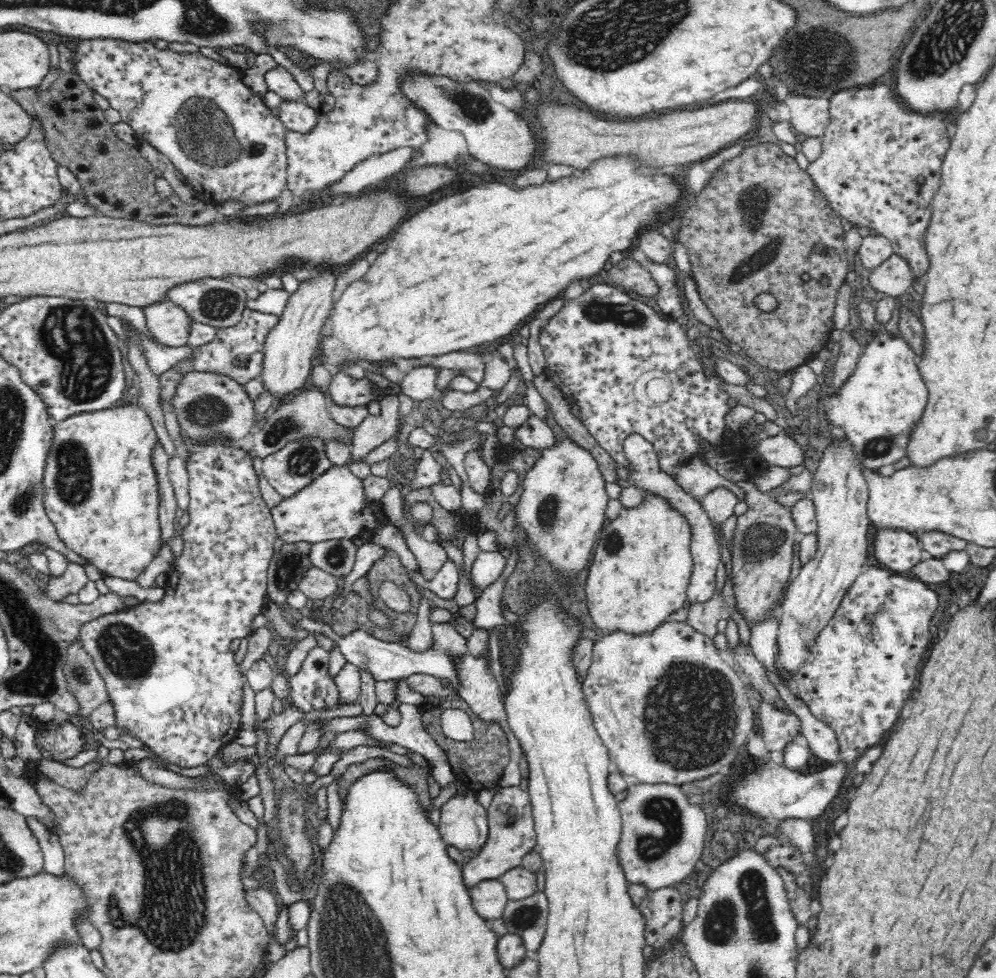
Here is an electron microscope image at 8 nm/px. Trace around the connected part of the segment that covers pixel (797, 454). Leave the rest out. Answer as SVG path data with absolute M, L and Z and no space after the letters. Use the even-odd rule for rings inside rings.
M783 432L777 436L770 436L760 443L760 451L770 465L784 468L796 468L806 464L802 446L786 436Z

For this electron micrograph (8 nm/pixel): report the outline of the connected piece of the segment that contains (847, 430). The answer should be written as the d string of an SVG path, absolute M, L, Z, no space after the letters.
M888 332L876 334L864 348L854 374L842 386L840 398L836 395L825 397L828 419L834 423L837 432L846 434L854 443L856 456L860 457L868 470L876 471L880 466L898 462L907 454L912 432L918 427L928 404L928 387L924 384L918 367L919 360L917 353L904 337Z

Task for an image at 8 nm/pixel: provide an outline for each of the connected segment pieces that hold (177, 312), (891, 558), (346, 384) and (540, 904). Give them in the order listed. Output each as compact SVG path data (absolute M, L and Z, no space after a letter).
M166 300L145 308L151 335L170 347L188 345L195 319L174 300Z
M880 532L876 537L874 555L892 572L908 575L913 566L924 560L921 539L909 532Z
M340 371L332 374L328 392L338 405L367 408L374 402L381 401L382 396L378 394L383 394L384 397L397 396L401 391L399 385L388 383L380 377L367 375L365 378L354 378Z
M537 891L524 900L509 901L503 913L508 932L521 936L531 956L538 950L547 927L547 897Z

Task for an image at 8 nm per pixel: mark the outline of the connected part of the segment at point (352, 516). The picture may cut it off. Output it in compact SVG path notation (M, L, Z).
M348 465L342 467L327 468L320 476L314 477L309 484L290 499L283 498L282 502L271 509L273 520L277 529L277 536L286 543L298 541L320 544L328 540L354 540L354 538L365 538L369 540L373 535L386 526L387 519L384 517L383 504L372 500L364 487L364 479L354 473Z

